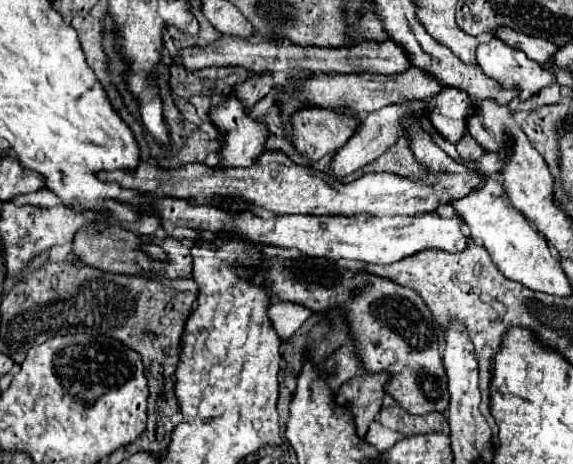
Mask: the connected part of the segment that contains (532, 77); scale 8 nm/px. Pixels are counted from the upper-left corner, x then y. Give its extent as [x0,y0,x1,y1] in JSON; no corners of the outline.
[478,37,554,101]

